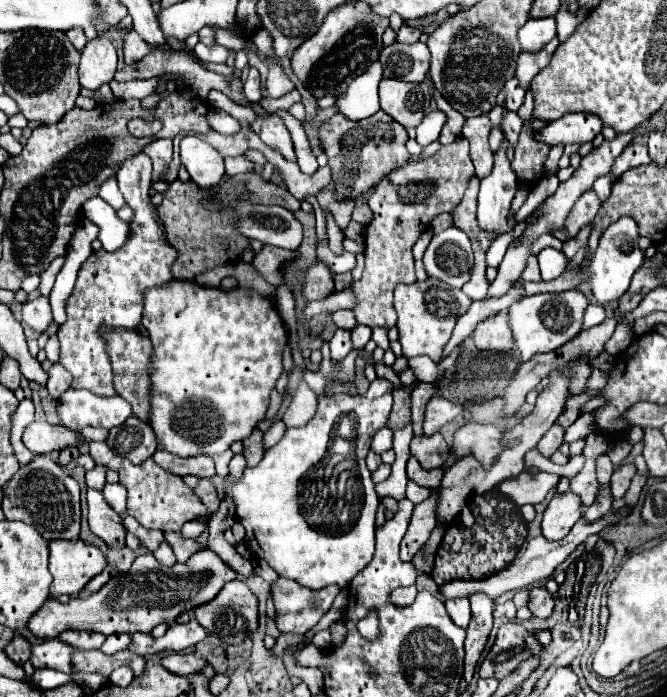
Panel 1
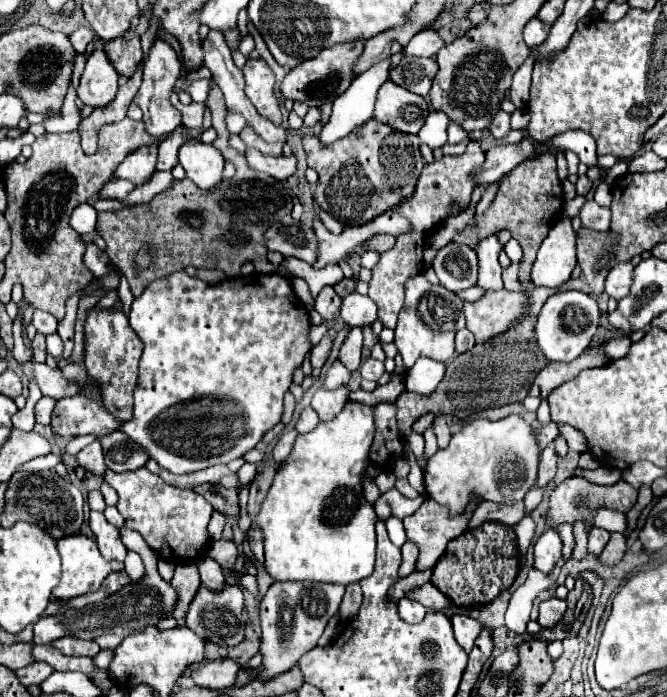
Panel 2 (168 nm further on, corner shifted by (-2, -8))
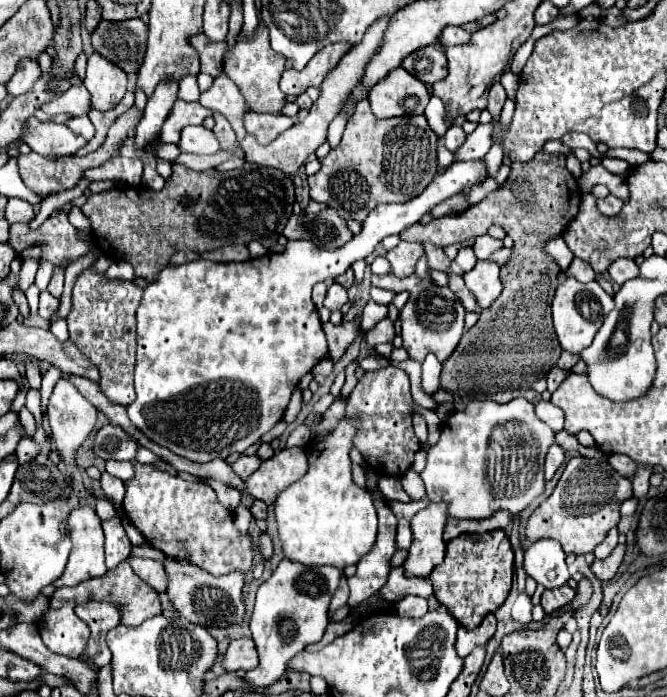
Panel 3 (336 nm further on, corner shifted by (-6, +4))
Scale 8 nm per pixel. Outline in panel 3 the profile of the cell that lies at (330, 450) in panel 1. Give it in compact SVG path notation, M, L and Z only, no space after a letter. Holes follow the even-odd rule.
M343 416L333 430L329 430L323 436L319 436L317 440L313 440L309 454L307 454L307 462L309 462L307 474L277 496L275 520L277 520L279 540L281 540L281 546L283 546L283 556L287 560L301 562L305 566L329 564L329 566L343 570L345 566L357 564L375 546L377 512L375 512L373 498L367 490L359 488L353 482L353 476L351 476L349 452L353 448L353 436L355 436L357 424L359 424L359 416L355 416L355 418Z

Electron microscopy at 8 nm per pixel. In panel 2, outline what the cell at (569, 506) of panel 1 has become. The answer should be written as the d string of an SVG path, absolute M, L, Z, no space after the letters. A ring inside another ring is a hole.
M547 530L533 546L533 568L543 574L551 574L557 560L561 558L561 546L559 532Z

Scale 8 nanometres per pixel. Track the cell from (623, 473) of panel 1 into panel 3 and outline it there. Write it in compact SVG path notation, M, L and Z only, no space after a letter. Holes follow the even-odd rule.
M571 458L553 490L531 514L525 536L533 542L539 538L555 538L561 542L565 554L593 552L605 534L619 522L619 504L633 496L631 480L619 476L605 460Z

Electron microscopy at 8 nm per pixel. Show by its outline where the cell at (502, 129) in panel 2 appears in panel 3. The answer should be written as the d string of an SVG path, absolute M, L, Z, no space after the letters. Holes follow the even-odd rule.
M495 82L495 84L491 86L491 92L489 92L489 106L487 106L487 110L489 110L491 116L493 116L493 120L499 118L505 100L507 100L507 96L505 96L505 90L503 90L501 82Z

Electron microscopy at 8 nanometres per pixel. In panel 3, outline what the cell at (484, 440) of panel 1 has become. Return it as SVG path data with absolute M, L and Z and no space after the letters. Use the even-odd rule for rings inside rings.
M523 396L513 398L507 404L497 404L493 400L473 400L465 410L453 412L443 422L439 442L427 452L427 466L421 472L427 488L427 498L431 502L449 502L449 516L453 518L481 520L489 518L491 512L501 508L509 510L511 514L519 514L545 490L543 460L547 448L553 442L553 430L535 416L533 404Z

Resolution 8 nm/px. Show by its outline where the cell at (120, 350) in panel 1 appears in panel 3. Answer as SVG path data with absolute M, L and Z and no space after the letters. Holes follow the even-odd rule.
M85 270L79 274L73 288L73 308L67 316L71 342L99 368L101 390L115 402L129 406L135 400L133 366L135 366L135 310L141 300L141 288L133 282L107 280L103 274Z

